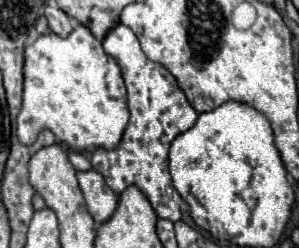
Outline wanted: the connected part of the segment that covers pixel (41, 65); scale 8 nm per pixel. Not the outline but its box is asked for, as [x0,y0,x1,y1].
[17,26,127,152]

